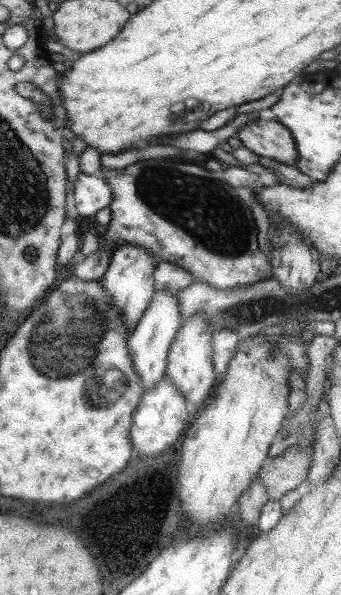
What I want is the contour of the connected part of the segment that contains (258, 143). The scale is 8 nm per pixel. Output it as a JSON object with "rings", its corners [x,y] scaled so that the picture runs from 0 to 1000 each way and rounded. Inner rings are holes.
{"rings":[[[748,198],[707,210],[692,227],[710,245],[748,261],[850,279],[868,274],[874,257],[865,235],[853,222],[812,203]]]}

